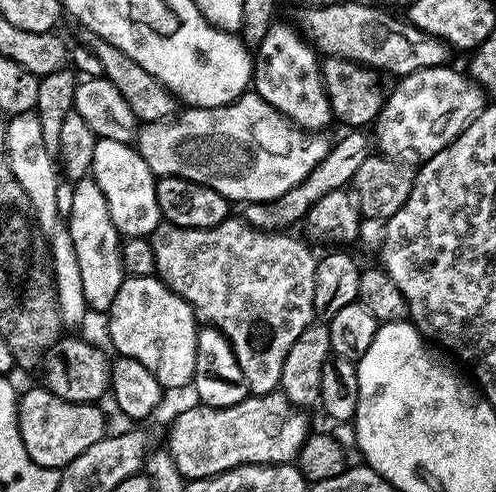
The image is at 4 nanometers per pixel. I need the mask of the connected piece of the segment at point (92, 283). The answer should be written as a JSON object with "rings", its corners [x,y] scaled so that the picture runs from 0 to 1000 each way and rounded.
{"rings":[[[185,360],[161,364],[147,380],[149,390],[141,396],[137,463],[151,494],[173,620],[183,634],[214,636],[220,634],[226,612],[234,612],[234,596],[242,596],[242,579],[250,565],[250,486],[238,474],[218,409],[194,366]]]}

